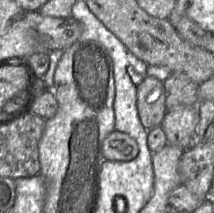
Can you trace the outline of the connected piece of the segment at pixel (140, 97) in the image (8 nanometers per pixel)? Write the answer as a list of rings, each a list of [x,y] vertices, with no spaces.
[[[147,75],[137,85],[137,110],[145,129],[151,130],[162,124],[167,112],[162,81]]]

